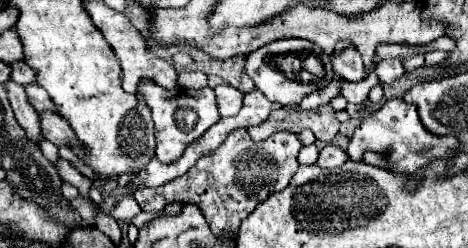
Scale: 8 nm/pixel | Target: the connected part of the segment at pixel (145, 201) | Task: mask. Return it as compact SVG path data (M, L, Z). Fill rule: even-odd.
M240 128L230 132L216 152L200 158L184 176L158 188L142 188L134 194L134 198L144 212L160 212L172 202L192 202L204 212L212 232L236 232L240 222L256 208L256 202L266 200L272 192L284 190L290 184L292 174L296 174L300 166L296 160L300 148L302 142L292 132L276 132L264 142L252 142L248 132ZM276 158L292 162L292 170L278 164ZM246 190L254 190L254 194L248 194Z

